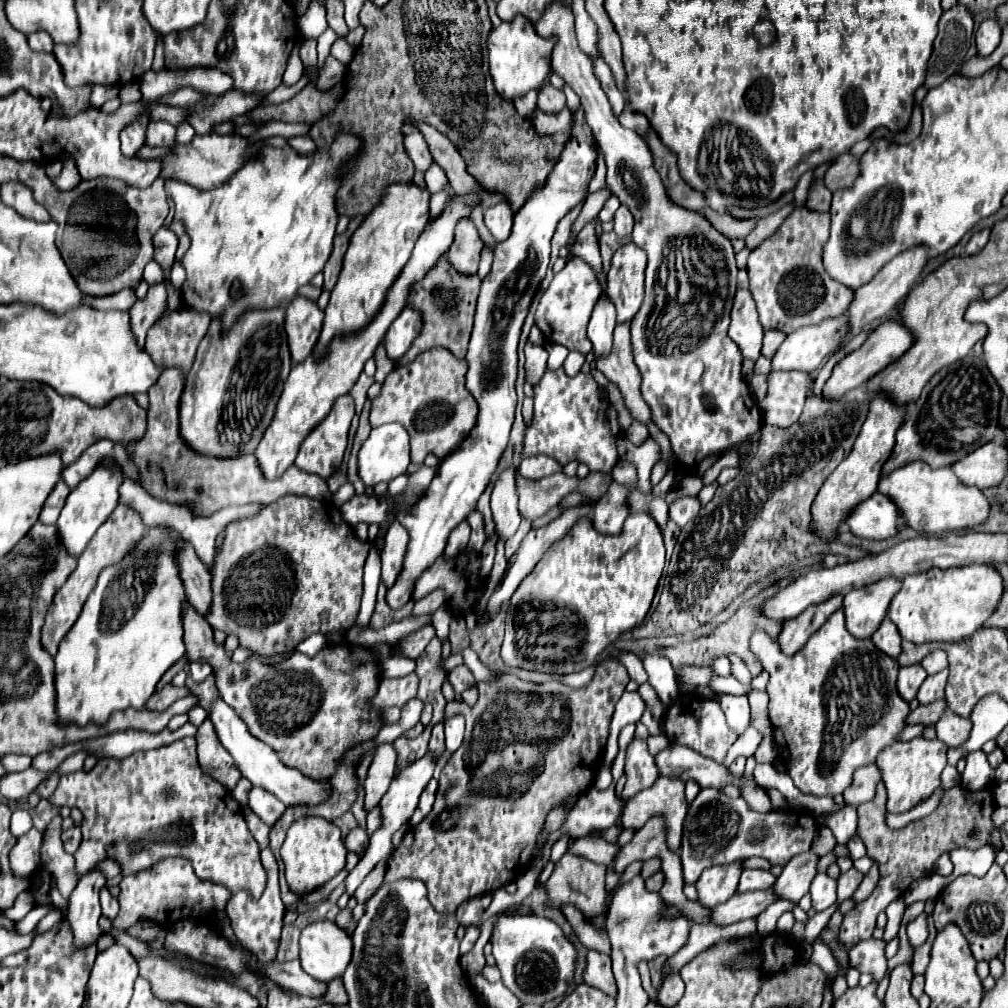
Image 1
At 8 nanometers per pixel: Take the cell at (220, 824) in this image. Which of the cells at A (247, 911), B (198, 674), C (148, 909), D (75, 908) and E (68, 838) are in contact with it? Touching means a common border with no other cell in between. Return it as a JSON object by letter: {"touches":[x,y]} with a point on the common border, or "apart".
{"A":{"touches":[265,885]},"B":"apart","C":{"touches":[192,869]},"D":{"touches":[89,869]},"E":{"touches":[81,840]}}

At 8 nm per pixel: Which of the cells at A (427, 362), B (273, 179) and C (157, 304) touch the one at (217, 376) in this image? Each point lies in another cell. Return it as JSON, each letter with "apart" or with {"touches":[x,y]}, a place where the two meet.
{"A":"apart","B":{"touches":[242,315]},"C":"apart"}

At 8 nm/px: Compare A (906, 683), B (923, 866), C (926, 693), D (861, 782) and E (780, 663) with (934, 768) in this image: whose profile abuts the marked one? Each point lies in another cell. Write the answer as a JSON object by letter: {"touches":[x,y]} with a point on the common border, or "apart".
{"A":"apart","B":{"touches":[885,797]},"C":"apart","D":{"touches":[880,771]},"E":{"touches":[882,749]}}

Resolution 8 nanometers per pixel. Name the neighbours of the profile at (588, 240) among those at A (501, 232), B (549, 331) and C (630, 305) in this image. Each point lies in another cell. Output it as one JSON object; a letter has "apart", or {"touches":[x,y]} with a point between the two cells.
{"A":"apart","B":{"touches":[591,268]},"C":{"touches":[605,283]}}

